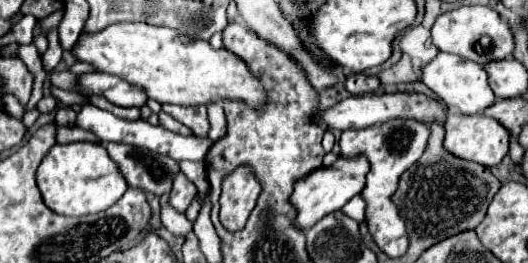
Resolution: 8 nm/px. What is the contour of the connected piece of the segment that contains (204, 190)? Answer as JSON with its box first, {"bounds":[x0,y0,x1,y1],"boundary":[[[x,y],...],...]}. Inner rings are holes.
{"bounds":[181,161,209,205],"boundary":[[[181,161],[181,171],[185,173],[185,177],[197,187],[197,201],[199,205],[205,203],[205,195],[209,193],[209,185],[207,185],[207,175],[205,175],[205,163],[191,163],[191,161]]]}

